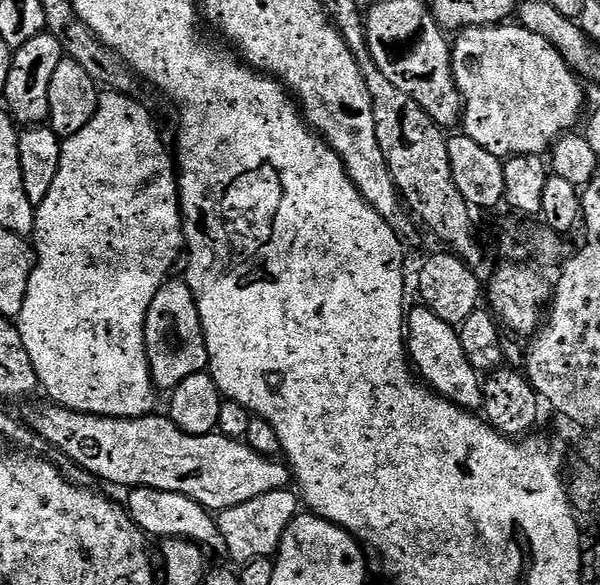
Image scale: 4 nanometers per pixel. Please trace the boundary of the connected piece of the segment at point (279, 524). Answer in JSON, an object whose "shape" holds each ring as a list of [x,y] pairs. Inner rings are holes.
{"shape":[[[291,489],[266,492],[266,496],[254,496],[254,500],[246,500],[246,504],[238,504],[229,510],[221,510],[218,514],[220,540],[223,549],[228,549],[230,557],[236,564],[243,564],[255,558],[272,558],[279,551],[280,541],[298,513],[298,498]]]}

